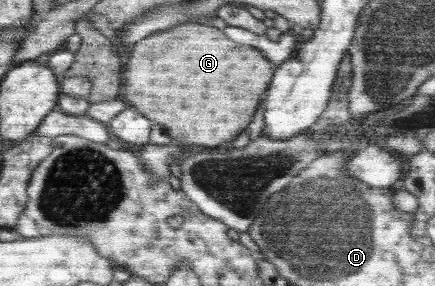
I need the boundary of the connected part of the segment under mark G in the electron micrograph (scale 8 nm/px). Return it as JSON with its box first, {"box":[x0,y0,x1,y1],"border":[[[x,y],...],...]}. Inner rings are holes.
{"box":[121,22,275,147],"border":[[[192,22],[141,39],[130,51],[132,55],[129,54],[124,59],[126,66],[124,83],[121,87],[122,99],[128,105],[134,105],[138,113],[148,117],[150,121],[164,125],[168,129],[168,135],[188,145],[200,143],[216,147],[224,141],[232,141],[238,133],[242,133],[252,121],[260,97],[267,91],[275,72],[275,67],[258,49],[238,45],[226,39],[226,35],[220,29]]]}

